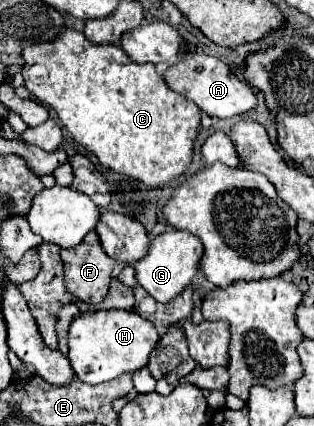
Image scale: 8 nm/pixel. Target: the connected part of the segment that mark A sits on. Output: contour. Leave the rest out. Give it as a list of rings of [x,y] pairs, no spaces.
[[[186,54],[186,58],[178,62],[178,66],[170,66],[164,72],[164,80],[174,92],[180,92],[182,96],[190,98],[208,116],[228,118],[244,114],[256,106],[256,92],[246,82],[238,80],[226,62],[208,54]]]

